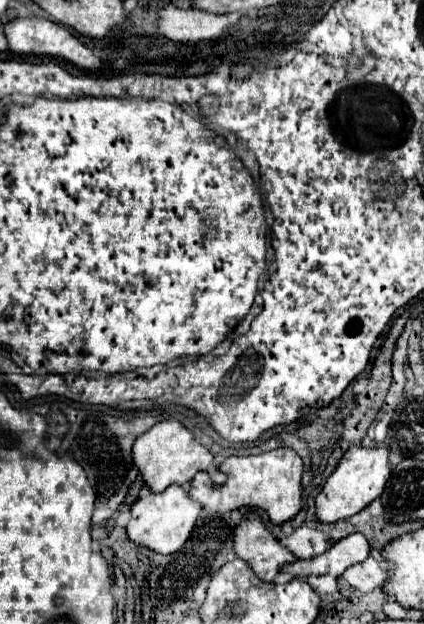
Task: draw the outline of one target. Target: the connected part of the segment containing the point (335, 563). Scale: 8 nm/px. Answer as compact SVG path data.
M352 533L326 553L312 559L298 559L294 563L282 565L284 573L292 573L294 577L310 577L310 575L336 575L340 577L350 565L362 563L370 555L370 543L362 533Z

